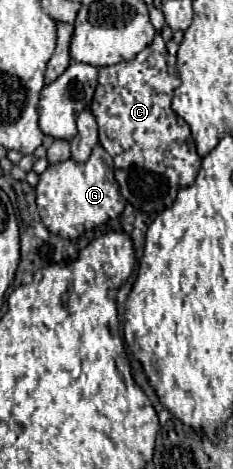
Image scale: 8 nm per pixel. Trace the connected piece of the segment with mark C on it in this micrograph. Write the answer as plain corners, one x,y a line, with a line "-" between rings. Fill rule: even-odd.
154,36
152,44
146,46
146,50
142,50
134,60
98,70
98,86
96,86
90,110
98,122
100,144
112,156
114,176
120,184
122,196
132,206
144,212
162,212
164,208
172,206
176,192
184,186
190,186
200,170
202,158
196,152
190,126
180,116
176,116
170,106
174,90
180,84
182,82
176,68
176,58
166,52
166,44
162,36

